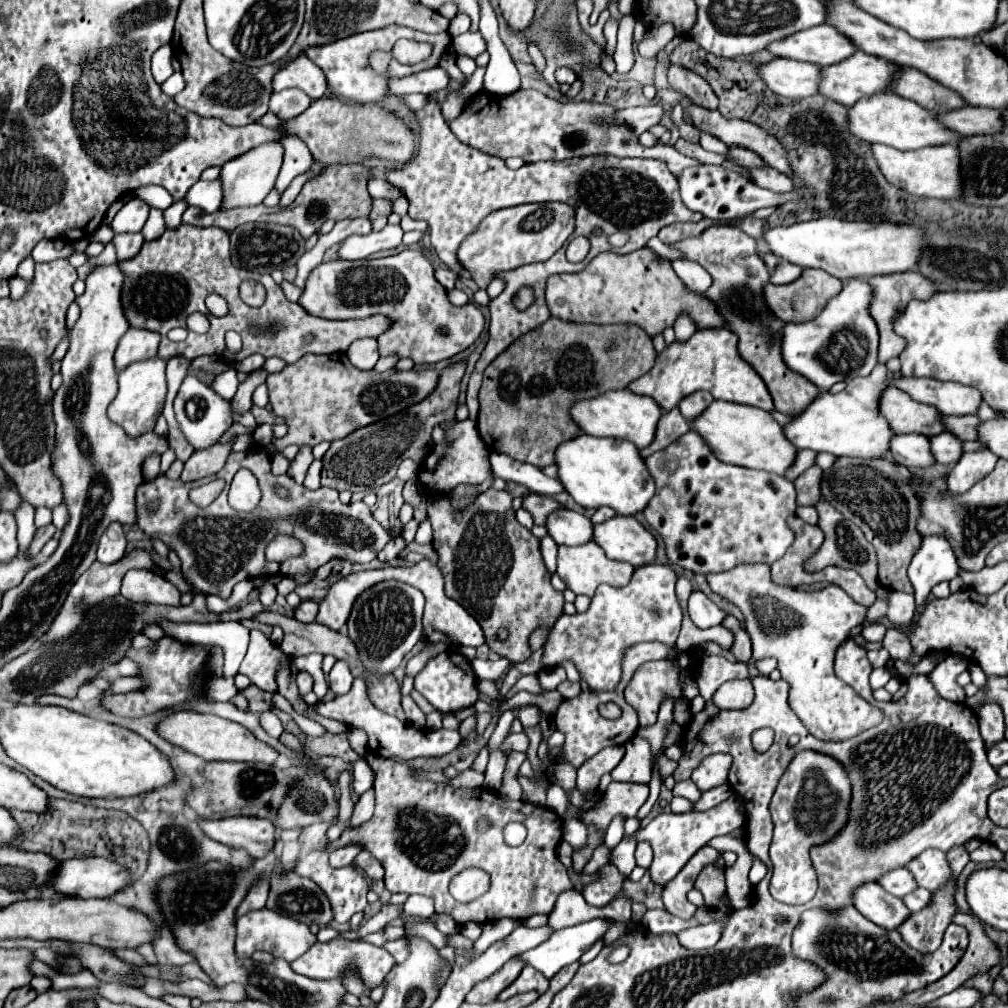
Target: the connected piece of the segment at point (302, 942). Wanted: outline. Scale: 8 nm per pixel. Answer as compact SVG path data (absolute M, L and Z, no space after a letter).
M267 908L253 910L253 912L247 912L245 916L237 918L235 950L239 952L239 956L251 956L255 950L265 950L271 956L279 956L279 958L285 958L287 962L293 962L299 956L303 956L315 942L317 942L317 938L311 934L307 924L301 924L297 920L291 920L289 916L283 916L283 914L267 910Z

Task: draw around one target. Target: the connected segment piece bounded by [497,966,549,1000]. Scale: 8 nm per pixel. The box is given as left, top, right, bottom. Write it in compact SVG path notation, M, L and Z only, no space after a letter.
M525 966L525 968L521 970L519 978L517 978L509 988L505 988L505 990L499 994L497 1000L507 1000L507 998L511 998L511 996L515 996L515 994L519 994L519 992L527 992L527 990L537 990L539 994L545 994L545 992L549 990L549 980L547 980L541 972Z

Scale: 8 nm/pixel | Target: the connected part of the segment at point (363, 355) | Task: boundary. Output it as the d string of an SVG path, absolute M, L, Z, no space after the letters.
M361 338L355 340L349 348L347 348L347 358L349 362L359 368L359 370L371 370L377 360L379 360L379 348L377 348L377 340L375 338Z

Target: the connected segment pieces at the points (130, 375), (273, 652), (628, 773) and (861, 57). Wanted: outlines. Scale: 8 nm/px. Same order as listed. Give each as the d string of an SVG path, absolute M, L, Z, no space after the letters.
M151 358L143 362L135 362L127 366L119 374L119 392L115 400L109 404L109 418L119 424L127 436L135 438L155 428L157 416L163 410L167 394L166 361L161 358Z
M251 630L251 642L245 660L241 662L239 674L245 674L251 684L265 692L277 692L277 672L279 662L285 654L275 646L263 632Z
M633 736L625 744L625 758L613 768L611 778L617 782L633 782L633 784L649 784L653 772L653 750L651 744L641 738Z
M857 50L853 56L849 56L841 64L831 64L827 68L821 68L823 82L819 84L819 94L827 96L843 106L853 106L861 96L887 92L893 84L893 76L897 70L899 70L899 66L887 64L887 60L881 60L877 56L871 56L871 54Z

